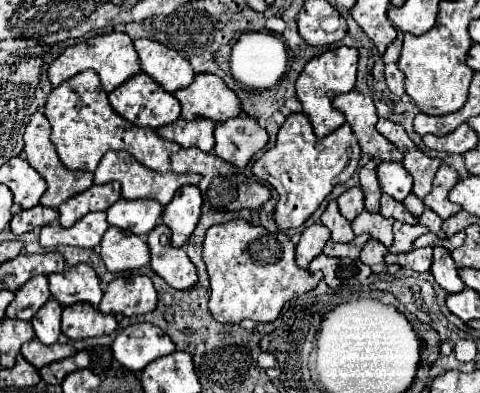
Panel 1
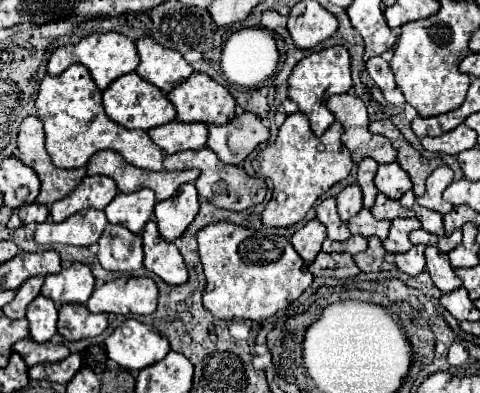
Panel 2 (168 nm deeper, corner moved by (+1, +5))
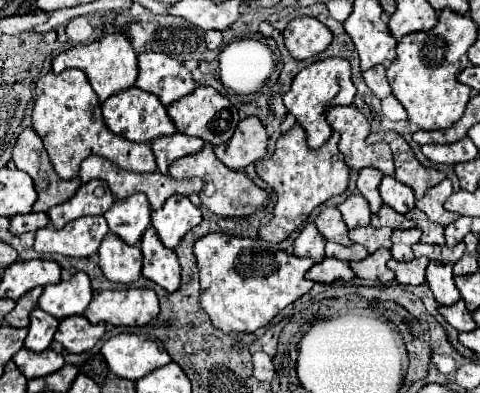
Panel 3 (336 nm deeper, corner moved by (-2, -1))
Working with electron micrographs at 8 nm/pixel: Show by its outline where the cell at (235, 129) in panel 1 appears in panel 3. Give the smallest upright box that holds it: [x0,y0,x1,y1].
[215,116,267,170]

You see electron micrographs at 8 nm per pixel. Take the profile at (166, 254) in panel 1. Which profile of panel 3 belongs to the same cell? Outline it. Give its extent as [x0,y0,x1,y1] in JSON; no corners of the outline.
[141,228,181,292]

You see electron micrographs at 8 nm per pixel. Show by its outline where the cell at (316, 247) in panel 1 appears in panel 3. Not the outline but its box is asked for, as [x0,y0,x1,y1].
[293,224,325,262]

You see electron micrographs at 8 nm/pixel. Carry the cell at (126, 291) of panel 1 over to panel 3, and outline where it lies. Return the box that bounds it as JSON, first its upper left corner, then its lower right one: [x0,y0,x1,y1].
[85,288,159,326]

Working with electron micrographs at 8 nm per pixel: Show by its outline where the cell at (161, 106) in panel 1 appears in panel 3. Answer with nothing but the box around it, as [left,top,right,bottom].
[101,86,177,142]

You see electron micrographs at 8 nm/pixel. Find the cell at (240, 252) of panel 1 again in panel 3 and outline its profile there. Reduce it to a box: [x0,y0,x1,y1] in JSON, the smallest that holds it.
[193,232,313,334]

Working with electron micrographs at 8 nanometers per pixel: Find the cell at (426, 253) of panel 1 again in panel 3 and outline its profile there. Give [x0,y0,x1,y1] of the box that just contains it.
[387,258,429,286]

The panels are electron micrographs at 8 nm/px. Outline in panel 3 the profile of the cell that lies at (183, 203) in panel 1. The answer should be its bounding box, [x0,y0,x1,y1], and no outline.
[151,194,201,248]

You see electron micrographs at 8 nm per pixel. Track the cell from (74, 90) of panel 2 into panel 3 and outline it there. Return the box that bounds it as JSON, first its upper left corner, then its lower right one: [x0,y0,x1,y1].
[31,68,157,180]

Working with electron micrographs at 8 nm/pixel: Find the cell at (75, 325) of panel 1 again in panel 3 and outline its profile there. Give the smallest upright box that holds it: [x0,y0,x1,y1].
[55,316,105,354]

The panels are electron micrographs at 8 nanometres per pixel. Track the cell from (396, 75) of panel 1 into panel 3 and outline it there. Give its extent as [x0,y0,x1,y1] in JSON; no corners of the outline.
[363,64,393,98]

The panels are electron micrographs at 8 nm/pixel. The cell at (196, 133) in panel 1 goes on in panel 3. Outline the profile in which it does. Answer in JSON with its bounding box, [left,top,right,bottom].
[151,132,205,174]

